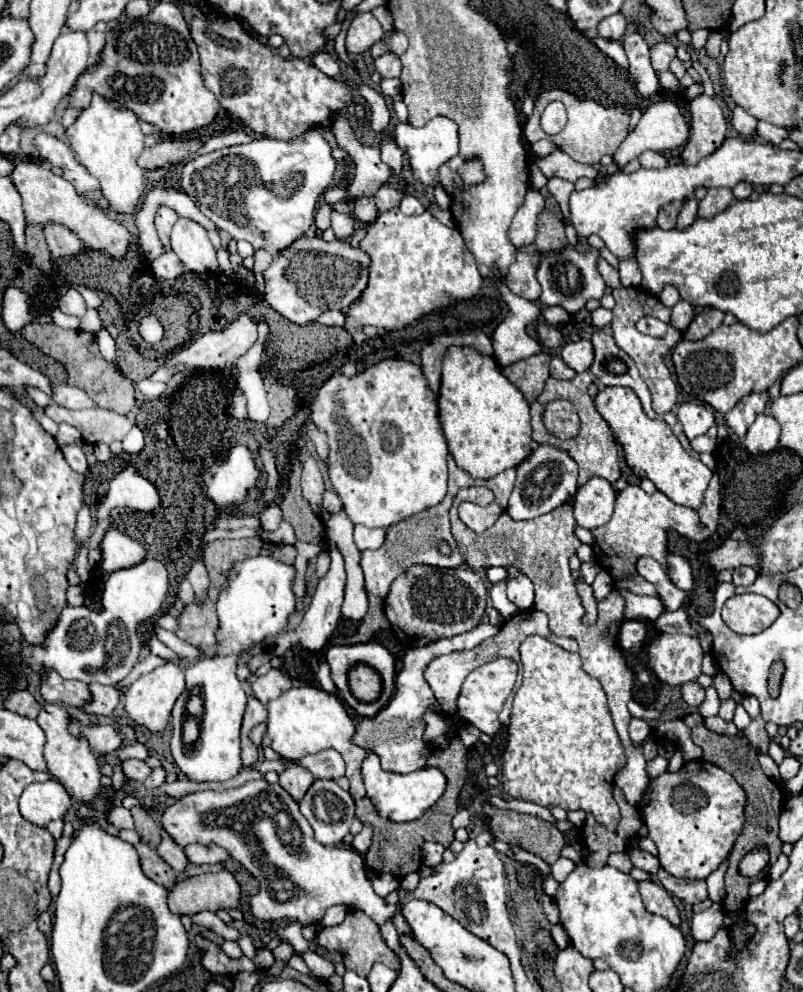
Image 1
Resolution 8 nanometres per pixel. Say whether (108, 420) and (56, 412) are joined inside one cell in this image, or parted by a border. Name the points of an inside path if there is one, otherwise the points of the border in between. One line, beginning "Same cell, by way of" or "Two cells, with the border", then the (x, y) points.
Same cell, by way of (82, 420)

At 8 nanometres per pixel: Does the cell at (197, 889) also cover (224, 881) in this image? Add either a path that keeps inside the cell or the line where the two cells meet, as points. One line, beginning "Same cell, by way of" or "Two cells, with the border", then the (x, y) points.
Same cell, by way of (207, 886)

